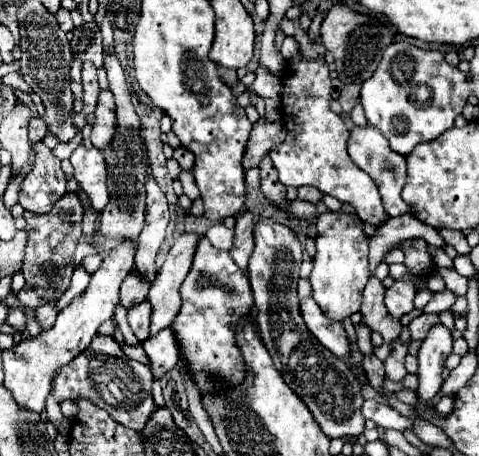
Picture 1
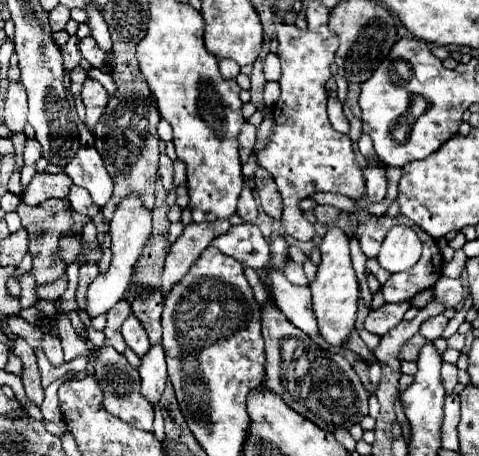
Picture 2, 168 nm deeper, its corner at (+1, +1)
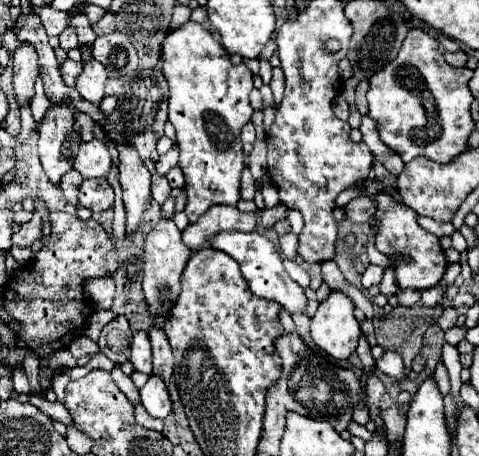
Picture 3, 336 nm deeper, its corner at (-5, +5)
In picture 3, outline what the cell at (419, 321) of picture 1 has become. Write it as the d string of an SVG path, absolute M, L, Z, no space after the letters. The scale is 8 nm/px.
M444 308L444 312L442 312L440 318L436 320L436 324L438 324L442 330L448 330L448 328L452 328L452 326L456 324L456 318L458 318L456 310L452 310L452 308Z

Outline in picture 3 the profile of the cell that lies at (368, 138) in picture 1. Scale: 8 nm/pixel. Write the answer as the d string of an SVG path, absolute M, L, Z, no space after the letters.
M378 192L374 196L376 202L376 212L374 212L374 220L372 220L372 228L374 228L374 246L378 252L390 256L394 252L404 252L412 258L410 264L398 264L396 266L396 282L400 288L414 288L414 290L426 290L426 288L434 288L446 270L446 256L444 250L440 248L438 236L426 232L420 224L418 224L418 214L408 208L406 204L398 202L392 194L386 192Z

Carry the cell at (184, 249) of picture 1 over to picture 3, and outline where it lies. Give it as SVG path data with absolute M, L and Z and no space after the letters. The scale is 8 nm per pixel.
M212 206L202 218L190 224L182 232L182 242L194 252L198 248L210 246L210 240L218 232L238 230L238 232L252 232L256 226L256 214L240 212L236 206Z

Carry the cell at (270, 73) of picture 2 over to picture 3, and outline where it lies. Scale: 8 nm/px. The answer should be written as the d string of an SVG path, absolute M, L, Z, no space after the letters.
M272 68L272 82L270 82L270 88L274 92L274 102L278 106L278 102L282 100L282 94L284 94L284 72L280 68Z

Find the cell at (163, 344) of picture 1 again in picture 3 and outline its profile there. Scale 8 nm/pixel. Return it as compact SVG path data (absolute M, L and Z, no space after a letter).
M152 374L148 378L148 382L144 384L144 388L140 390L142 396L142 404L148 410L150 416L156 418L166 418L172 412L172 402L170 402L170 394L166 390L166 382L162 376Z

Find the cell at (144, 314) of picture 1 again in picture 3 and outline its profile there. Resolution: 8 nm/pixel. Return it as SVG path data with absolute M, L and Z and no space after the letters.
M136 330L132 336L130 362L134 364L134 370L152 374L152 346L150 346L150 338L144 330Z

